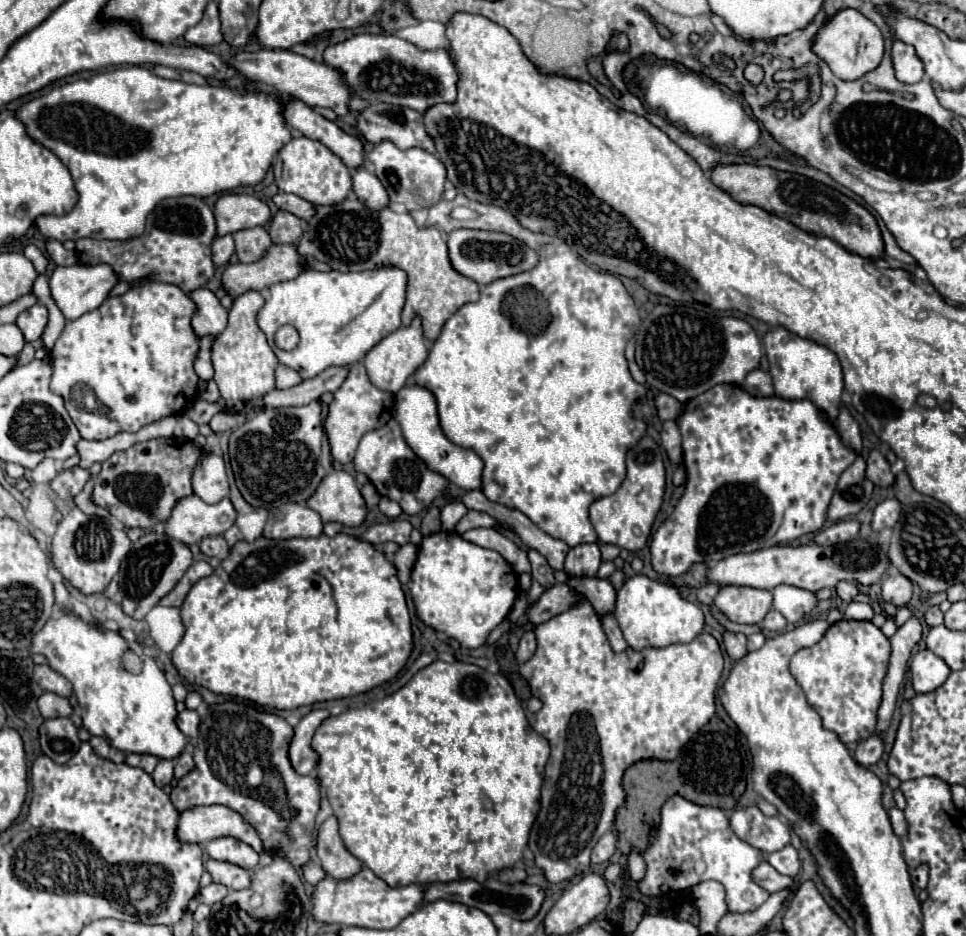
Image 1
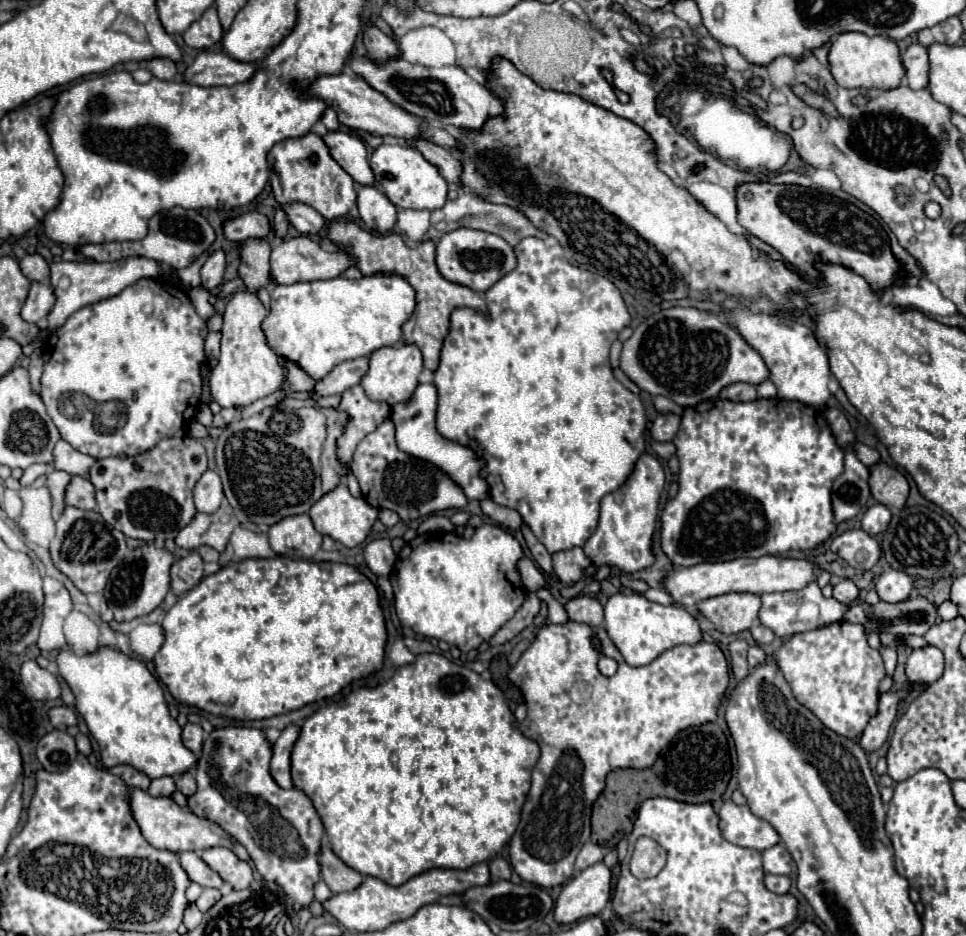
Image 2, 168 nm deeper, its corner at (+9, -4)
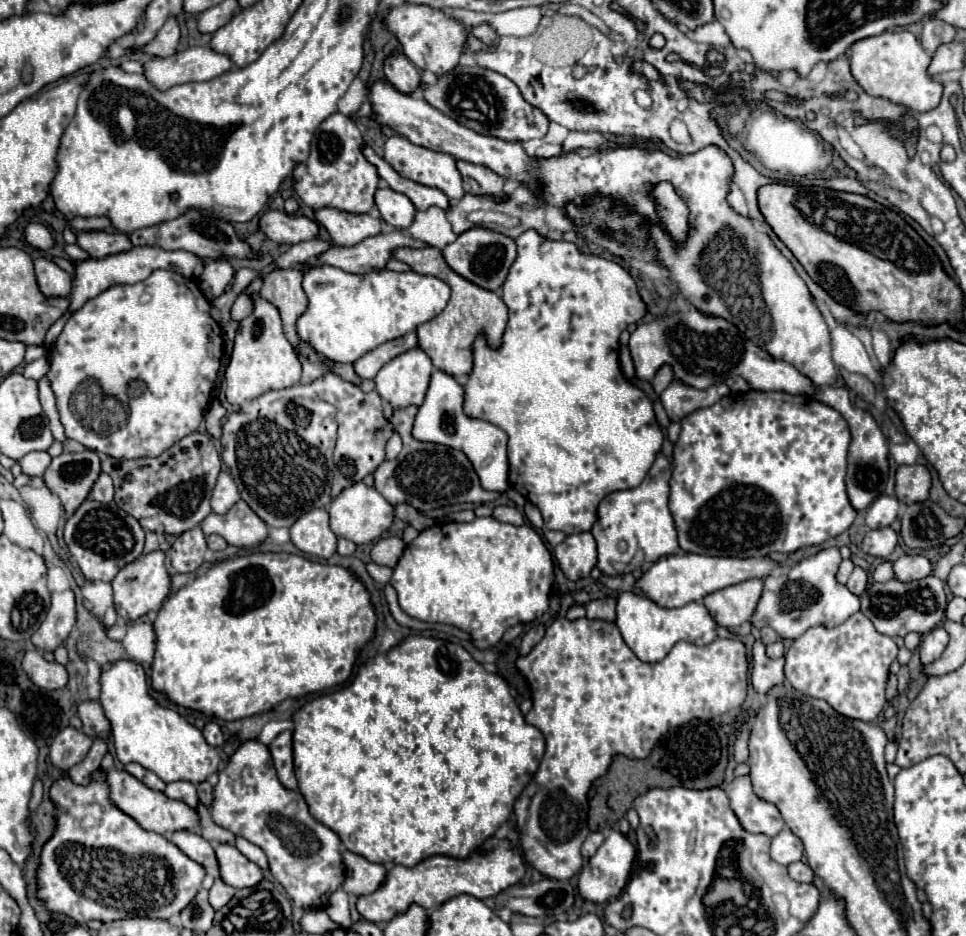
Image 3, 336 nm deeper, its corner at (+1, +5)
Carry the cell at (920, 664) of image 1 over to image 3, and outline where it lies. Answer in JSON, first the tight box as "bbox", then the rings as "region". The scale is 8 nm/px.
{"bbox":[920,625,948,665],"region":[[[938,625],[936,629],[932,629],[930,633],[924,635],[922,645],[920,645],[920,661],[924,665],[936,661],[942,655],[942,651],[946,649],[946,645],[948,645],[948,633],[944,627]]]}

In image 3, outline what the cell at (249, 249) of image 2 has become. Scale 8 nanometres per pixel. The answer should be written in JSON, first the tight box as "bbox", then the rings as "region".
{"bbox":[260,269,336,369],"region":[[[298,269],[270,271],[264,277],[260,297],[264,297],[268,303],[272,303],[278,309],[282,317],[282,325],[284,325],[284,335],[298,349],[302,357],[306,357],[312,363],[320,363],[326,369],[332,369],[336,365],[328,357],[316,353],[316,349],[312,349],[312,345],[308,341],[302,341],[300,335],[296,333],[296,321],[308,307],[306,293],[302,289],[302,273]]]}

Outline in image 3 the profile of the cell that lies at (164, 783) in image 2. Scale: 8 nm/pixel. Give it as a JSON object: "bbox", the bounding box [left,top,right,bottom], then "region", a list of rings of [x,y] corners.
{"bbox":[164,781,198,809],"region":[[[176,781],[176,783],[168,783],[166,785],[166,791],[164,795],[168,799],[174,799],[174,801],[184,801],[188,807],[196,809],[198,807],[198,795],[196,795],[196,787],[192,783],[186,783],[186,781]]]}

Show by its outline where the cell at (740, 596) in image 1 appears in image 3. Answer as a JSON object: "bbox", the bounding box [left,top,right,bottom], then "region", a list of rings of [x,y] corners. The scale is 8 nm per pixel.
{"bbox":[704,579,762,627],"region":[[[748,579],[704,597],[710,617],[722,627],[740,627],[748,621],[762,595],[762,579]]]}

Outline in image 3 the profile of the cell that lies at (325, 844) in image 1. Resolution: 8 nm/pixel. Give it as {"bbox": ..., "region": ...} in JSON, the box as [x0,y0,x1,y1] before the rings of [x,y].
{"bbox":[342,851,386,895],"region":[[[342,851],[344,863],[346,863],[346,881],[342,889],[350,895],[368,895],[374,893],[386,877],[386,867],[380,863],[372,863],[364,859],[362,855],[356,855],[352,851]]]}

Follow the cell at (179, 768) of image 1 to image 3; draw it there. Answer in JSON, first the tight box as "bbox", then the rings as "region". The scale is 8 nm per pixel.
{"bbox":[196,775,216,809],"region":[[[216,775],[208,777],[204,783],[200,783],[200,785],[196,787],[200,801],[202,801],[208,809],[210,809],[210,805],[212,805],[212,789],[214,789],[214,785],[216,785]]]}

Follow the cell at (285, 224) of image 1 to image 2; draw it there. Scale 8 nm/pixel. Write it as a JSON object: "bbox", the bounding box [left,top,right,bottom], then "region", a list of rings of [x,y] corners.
{"bbox":[272,208,288,238],"region":[[[282,208],[276,210],[276,214],[274,214],[274,226],[272,228],[274,228],[276,238],[284,238],[288,234],[288,218],[286,218],[286,214],[284,214]]]}

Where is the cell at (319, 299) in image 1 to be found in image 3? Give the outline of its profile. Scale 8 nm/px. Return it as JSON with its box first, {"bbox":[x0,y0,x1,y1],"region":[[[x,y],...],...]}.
{"bbox":[296,265,450,363],"region":[[[316,265],[316,269],[308,269],[308,273],[304,273],[302,287],[308,295],[308,309],[296,323],[298,335],[304,341],[310,341],[310,345],[320,355],[336,363],[354,363],[364,353],[370,353],[378,345],[414,331],[418,325],[436,317],[444,309],[450,297],[448,285],[430,275],[420,275],[414,271],[408,271],[408,273],[378,271],[378,273],[366,273],[366,275],[352,275],[330,265]]]}

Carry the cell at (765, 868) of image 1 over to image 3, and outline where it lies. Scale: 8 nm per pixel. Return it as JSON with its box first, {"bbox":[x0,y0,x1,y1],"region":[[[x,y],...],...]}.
{"bbox":[788,861,814,883],"region":[[[796,861],[792,865],[788,865],[788,871],[790,871],[790,877],[794,881],[800,881],[800,883],[812,883],[814,881],[814,871],[810,869],[810,865],[802,863],[802,861]]]}

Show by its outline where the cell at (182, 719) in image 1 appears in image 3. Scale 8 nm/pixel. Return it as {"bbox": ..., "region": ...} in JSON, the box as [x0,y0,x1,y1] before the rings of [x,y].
{"bbox":[204,721,226,747],"region":[[[210,721],[210,723],[206,723],[206,727],[204,727],[204,739],[208,741],[208,745],[214,745],[214,747],[218,747],[218,745],[224,745],[226,743],[226,739],[224,739],[224,733],[222,733],[222,729],[220,729],[220,725],[218,723],[214,723],[214,721]]]}

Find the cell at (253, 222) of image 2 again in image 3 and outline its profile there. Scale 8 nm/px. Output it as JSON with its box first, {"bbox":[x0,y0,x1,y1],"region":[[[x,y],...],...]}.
{"bbox":[260,211,318,245],"region":[[[266,211],[260,219],[260,229],[268,239],[284,245],[294,245],[310,239],[318,239],[318,223],[302,215],[286,215],[280,211]]]}

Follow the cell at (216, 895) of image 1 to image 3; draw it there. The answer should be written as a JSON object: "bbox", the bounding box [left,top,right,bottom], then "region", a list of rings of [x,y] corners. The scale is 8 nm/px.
{"bbox":[210,879,236,911],"region":[[[216,879],[212,889],[210,889],[210,905],[218,911],[218,909],[222,909],[234,897],[234,893],[236,893],[234,887],[226,885],[222,879]]]}

